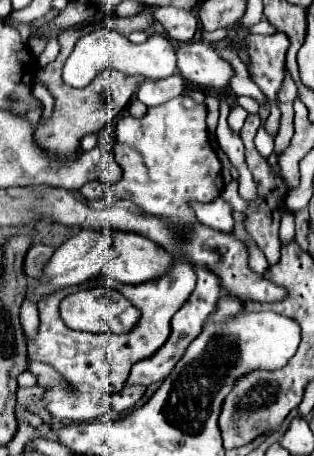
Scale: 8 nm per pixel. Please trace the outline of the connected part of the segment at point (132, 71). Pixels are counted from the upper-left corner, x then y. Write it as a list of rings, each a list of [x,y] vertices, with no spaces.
[[[98,29],[98,31],[84,35],[76,43],[72,55],[64,63],[62,79],[66,85],[83,88],[89,85],[94,77],[106,67],[112,67],[129,76],[142,73],[146,78],[168,78],[174,75],[177,68],[174,45],[164,35],[152,35],[144,43],[132,43],[128,37],[112,29]]]

